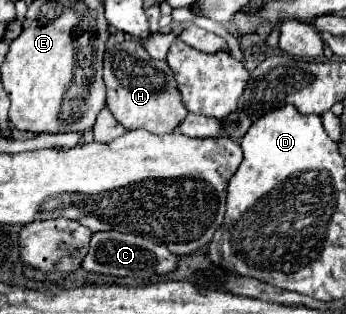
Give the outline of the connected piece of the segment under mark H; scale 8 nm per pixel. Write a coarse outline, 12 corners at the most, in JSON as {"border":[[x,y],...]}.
{"border":[[137,41],[105,53],[107,107],[125,129],[187,117],[167,61]]}

